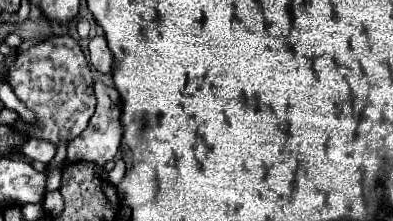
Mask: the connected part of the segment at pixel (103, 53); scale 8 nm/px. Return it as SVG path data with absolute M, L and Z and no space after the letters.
M93 37L89 43L89 59L93 63L93 67L101 73L109 73L111 71L111 63L113 63L113 53L107 47L105 37Z

